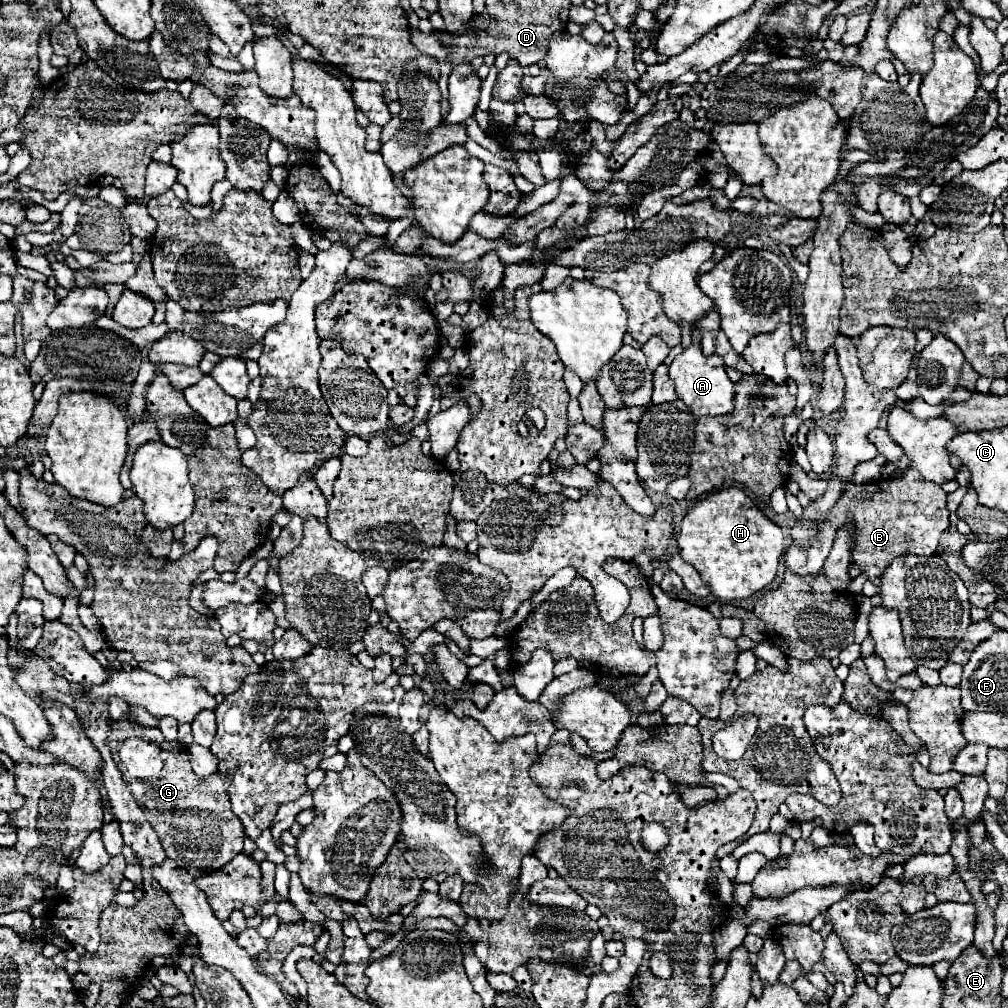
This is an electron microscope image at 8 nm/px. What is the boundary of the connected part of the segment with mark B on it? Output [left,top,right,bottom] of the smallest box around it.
[785,469,949,587]

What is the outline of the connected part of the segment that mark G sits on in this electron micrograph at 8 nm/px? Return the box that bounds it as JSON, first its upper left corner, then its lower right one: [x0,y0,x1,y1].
[107,721,245,877]

